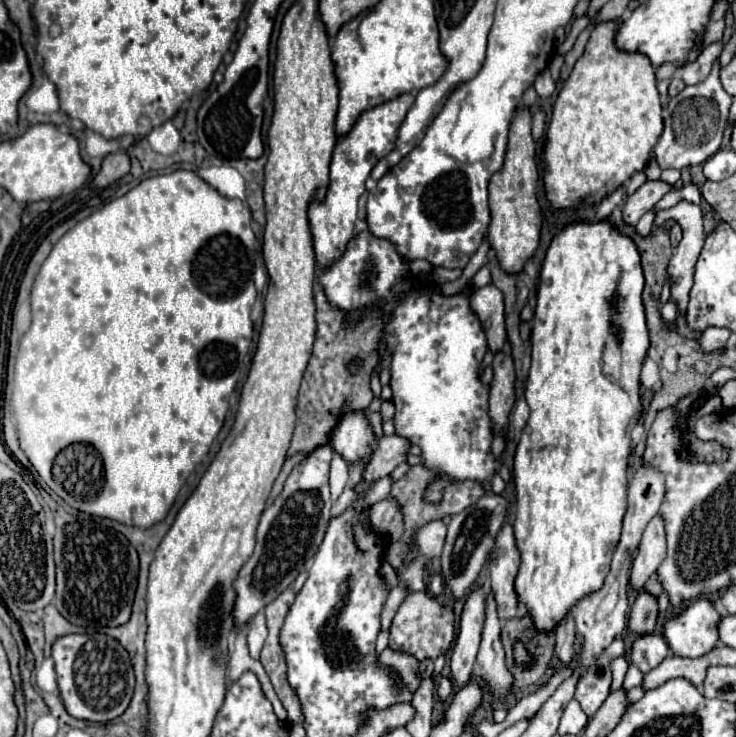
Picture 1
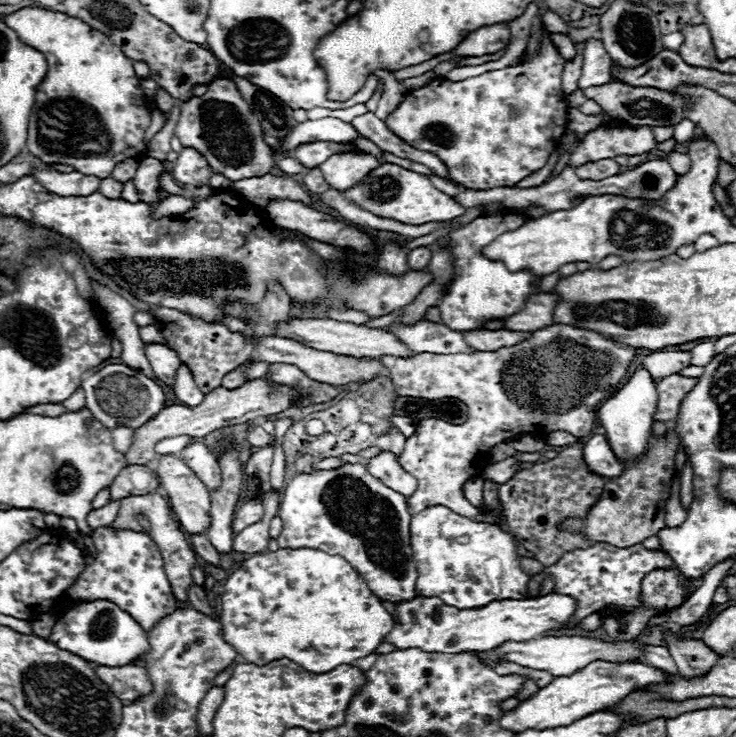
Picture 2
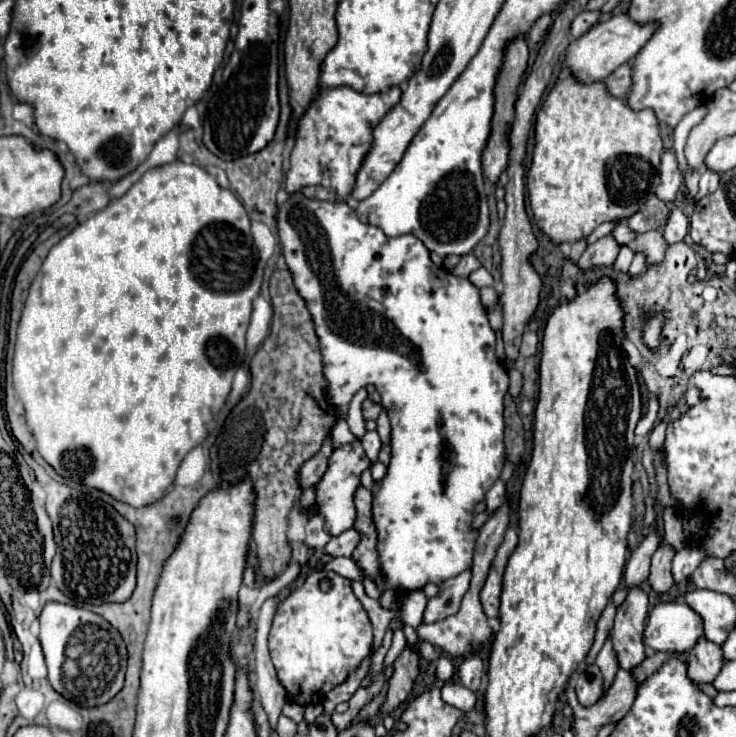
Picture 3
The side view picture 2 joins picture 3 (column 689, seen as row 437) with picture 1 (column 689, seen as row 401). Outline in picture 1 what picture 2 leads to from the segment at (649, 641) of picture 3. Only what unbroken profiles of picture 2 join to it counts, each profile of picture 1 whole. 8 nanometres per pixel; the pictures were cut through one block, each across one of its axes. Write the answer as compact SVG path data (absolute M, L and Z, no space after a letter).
M698 598L680 616L666 620L664 638L676 656L698 658L716 646L718 624L720 614L712 600Z

